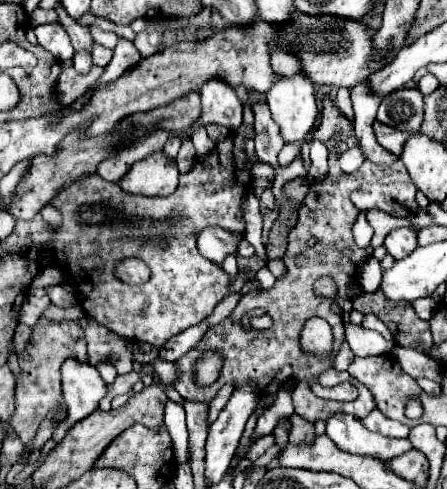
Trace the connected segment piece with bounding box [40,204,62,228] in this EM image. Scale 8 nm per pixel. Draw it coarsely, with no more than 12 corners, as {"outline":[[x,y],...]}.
{"outline":[[50,204],[40,214],[48,226],[60,226],[60,212]]}

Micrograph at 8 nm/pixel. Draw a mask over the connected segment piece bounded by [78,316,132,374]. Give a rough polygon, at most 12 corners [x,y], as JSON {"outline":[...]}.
{"outline":[[90,316],[78,320],[89,364],[112,358],[118,374],[132,372],[128,340]]}

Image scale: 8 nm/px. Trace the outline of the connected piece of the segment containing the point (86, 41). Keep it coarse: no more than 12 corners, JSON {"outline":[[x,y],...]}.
{"outline":[[60,6],[60,24],[68,32],[74,52],[92,52],[88,26],[78,24]]}

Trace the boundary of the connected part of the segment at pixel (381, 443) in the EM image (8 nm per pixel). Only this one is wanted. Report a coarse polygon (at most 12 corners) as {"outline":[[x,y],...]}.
{"outline":[[352,414],[330,416],[326,436],[344,452],[384,462],[410,440],[370,432]]}

